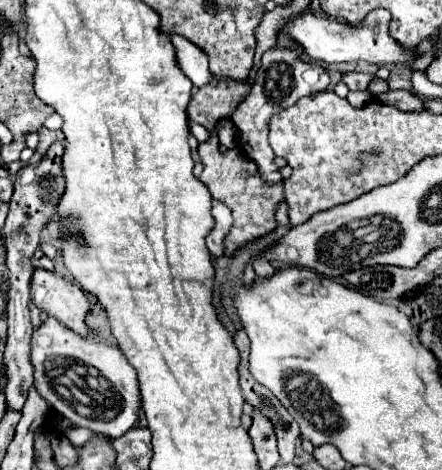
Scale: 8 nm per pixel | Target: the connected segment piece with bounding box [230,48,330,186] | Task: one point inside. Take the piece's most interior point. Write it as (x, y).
(281, 79)

